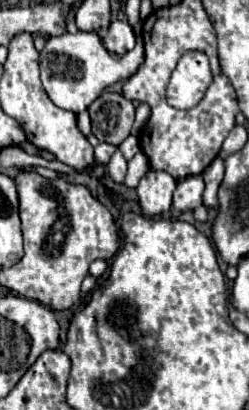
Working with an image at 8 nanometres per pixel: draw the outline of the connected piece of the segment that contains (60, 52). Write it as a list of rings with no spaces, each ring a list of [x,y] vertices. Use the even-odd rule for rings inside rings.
[[[64,33],[60,37],[50,37],[46,41],[46,47],[40,51],[40,79],[44,85],[44,91],[52,99],[52,103],[60,109],[72,111],[72,113],[82,113],[98,99],[98,95],[114,85],[120,79],[128,79],[140,63],[144,61],[144,43],[142,37],[136,39],[136,47],[128,51],[120,59],[112,59],[106,47],[102,45],[100,37],[96,33]]]

